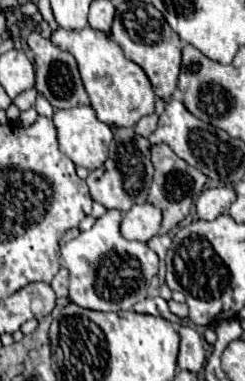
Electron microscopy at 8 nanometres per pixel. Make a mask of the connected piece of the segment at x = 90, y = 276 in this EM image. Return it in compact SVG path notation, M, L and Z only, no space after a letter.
M107 211L103 217L95 221L95 225L87 231L81 231L75 239L67 241L61 247L61 259L63 267L69 271L69 299L71 303L93 309L93 311L129 311L137 301L147 297L147 283L157 273L157 255L139 241L127 241L119 233L121 213L119 211Z

